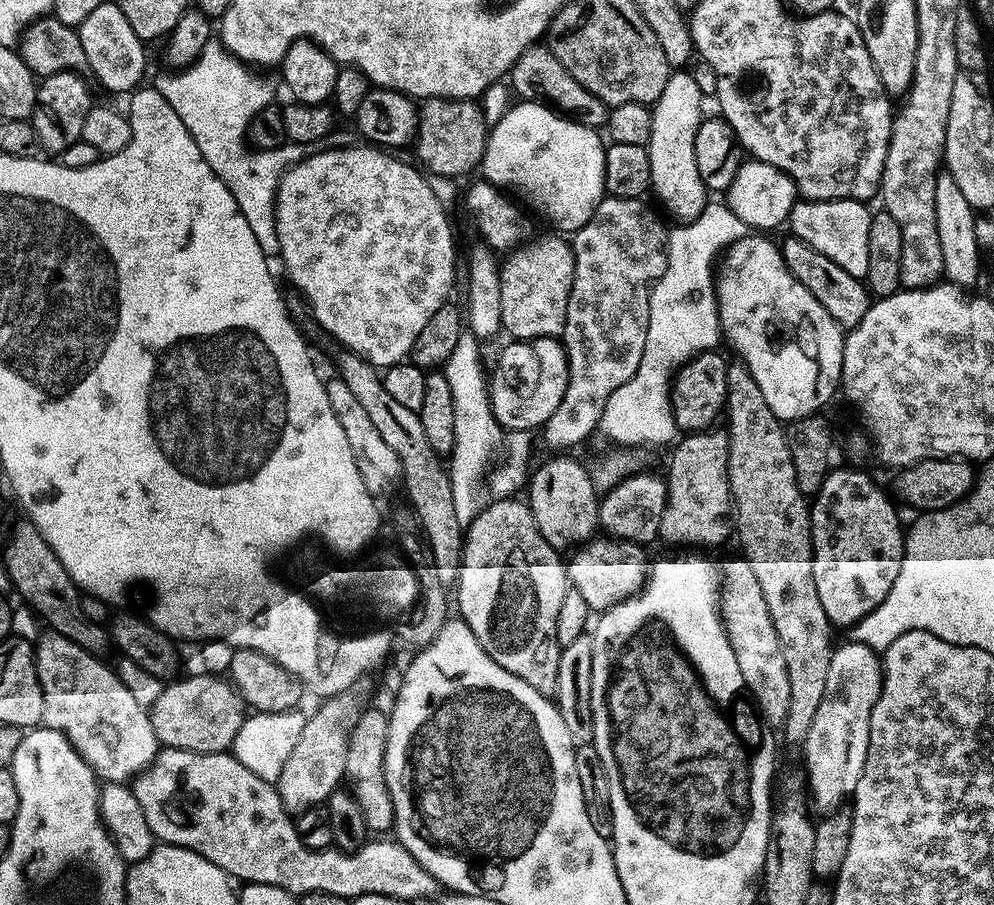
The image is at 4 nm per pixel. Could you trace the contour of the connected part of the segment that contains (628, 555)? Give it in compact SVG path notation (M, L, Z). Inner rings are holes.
M593 538L588 543L579 545L571 553L572 561L569 559L566 564L569 585L582 594L588 609L596 614L637 595L650 571L650 559L641 545L631 544L628 540L600 539Z

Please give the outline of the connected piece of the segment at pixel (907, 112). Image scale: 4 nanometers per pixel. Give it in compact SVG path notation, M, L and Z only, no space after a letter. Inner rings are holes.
M911 84L903 101L904 109L895 113L890 134L890 146L886 154L886 166L882 170L879 199L884 199L883 211L898 222L902 230L902 274L900 283L905 289L928 288L941 283L944 276L942 246L938 243L938 218L934 218L934 190L936 177L942 168L947 118L954 84Z

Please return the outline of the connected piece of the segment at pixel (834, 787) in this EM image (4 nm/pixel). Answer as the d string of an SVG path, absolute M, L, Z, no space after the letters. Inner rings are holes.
M849 642L833 647L830 668L827 671L826 690L822 702L814 713L810 730L802 749L803 771L810 800L831 814L849 799L862 778L862 766L866 766L866 750L870 742L870 714L874 702L878 702L884 669L877 649L868 644Z

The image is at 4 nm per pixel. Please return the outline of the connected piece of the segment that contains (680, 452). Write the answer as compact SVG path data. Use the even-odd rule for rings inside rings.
M724 430L714 431L685 435L685 440L681 439L671 449L672 461L666 471L668 497L660 523L661 541L668 544L720 544L728 535L733 535L734 501L728 481L728 434Z

